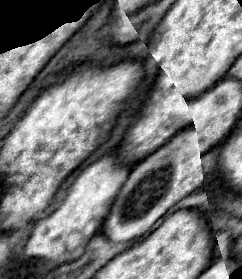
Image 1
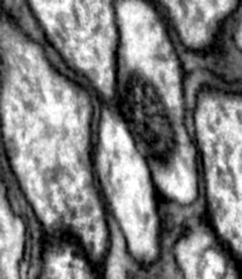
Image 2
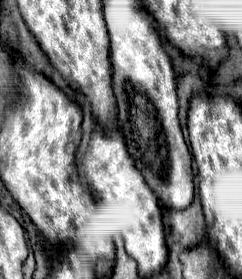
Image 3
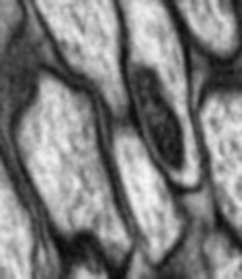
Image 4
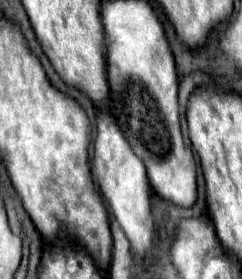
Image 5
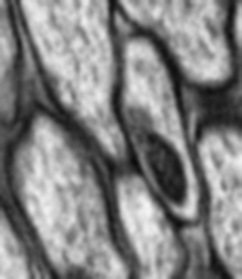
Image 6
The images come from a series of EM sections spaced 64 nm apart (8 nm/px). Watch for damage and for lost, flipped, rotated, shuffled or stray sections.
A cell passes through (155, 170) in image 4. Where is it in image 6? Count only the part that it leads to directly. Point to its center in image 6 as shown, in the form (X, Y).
(153, 235)

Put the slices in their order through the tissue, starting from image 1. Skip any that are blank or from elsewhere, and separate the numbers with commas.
1, 6, 4, 3, 2, 5

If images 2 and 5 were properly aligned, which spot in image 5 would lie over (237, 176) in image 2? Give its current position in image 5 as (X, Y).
(237, 178)

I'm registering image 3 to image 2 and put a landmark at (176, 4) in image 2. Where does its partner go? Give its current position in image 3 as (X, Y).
(164, 4)

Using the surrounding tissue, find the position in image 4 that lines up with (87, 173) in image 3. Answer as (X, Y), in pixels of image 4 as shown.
(111, 159)

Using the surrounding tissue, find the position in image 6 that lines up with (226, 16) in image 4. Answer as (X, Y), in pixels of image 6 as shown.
(217, 47)

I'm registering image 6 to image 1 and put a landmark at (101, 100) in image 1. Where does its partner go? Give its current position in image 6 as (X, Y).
(57, 155)

